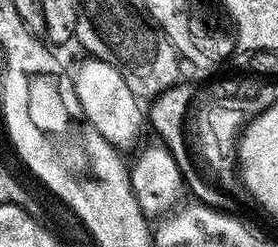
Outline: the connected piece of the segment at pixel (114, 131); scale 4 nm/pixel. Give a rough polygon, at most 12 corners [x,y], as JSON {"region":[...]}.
{"region":[[86,60],[72,77],[90,126],[132,149],[144,110],[112,64]]}

